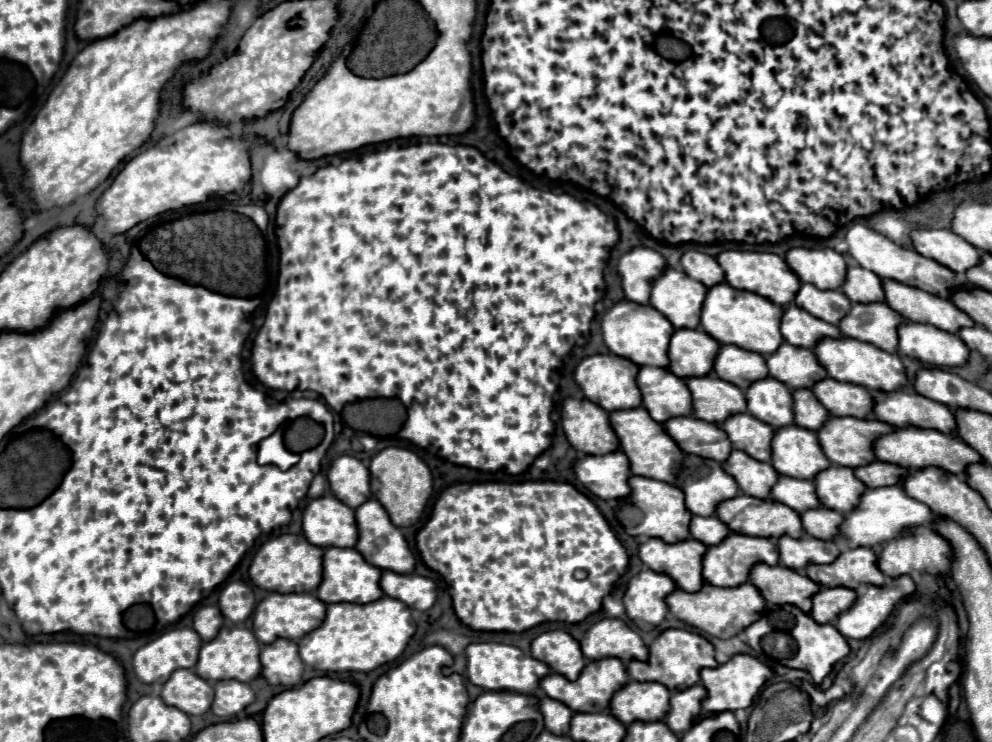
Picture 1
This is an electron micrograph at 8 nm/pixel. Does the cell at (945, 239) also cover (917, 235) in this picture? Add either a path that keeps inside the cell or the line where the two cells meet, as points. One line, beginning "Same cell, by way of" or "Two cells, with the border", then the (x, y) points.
Same cell, by way of (931, 237)

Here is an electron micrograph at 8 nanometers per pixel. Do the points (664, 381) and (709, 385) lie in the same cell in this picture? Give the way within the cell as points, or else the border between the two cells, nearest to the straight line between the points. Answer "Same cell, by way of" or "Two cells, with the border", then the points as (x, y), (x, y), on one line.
Two cells, with the border (685, 379), (685, 385), (689, 388), (689, 393), (692, 395), (693, 398), (693, 415)

